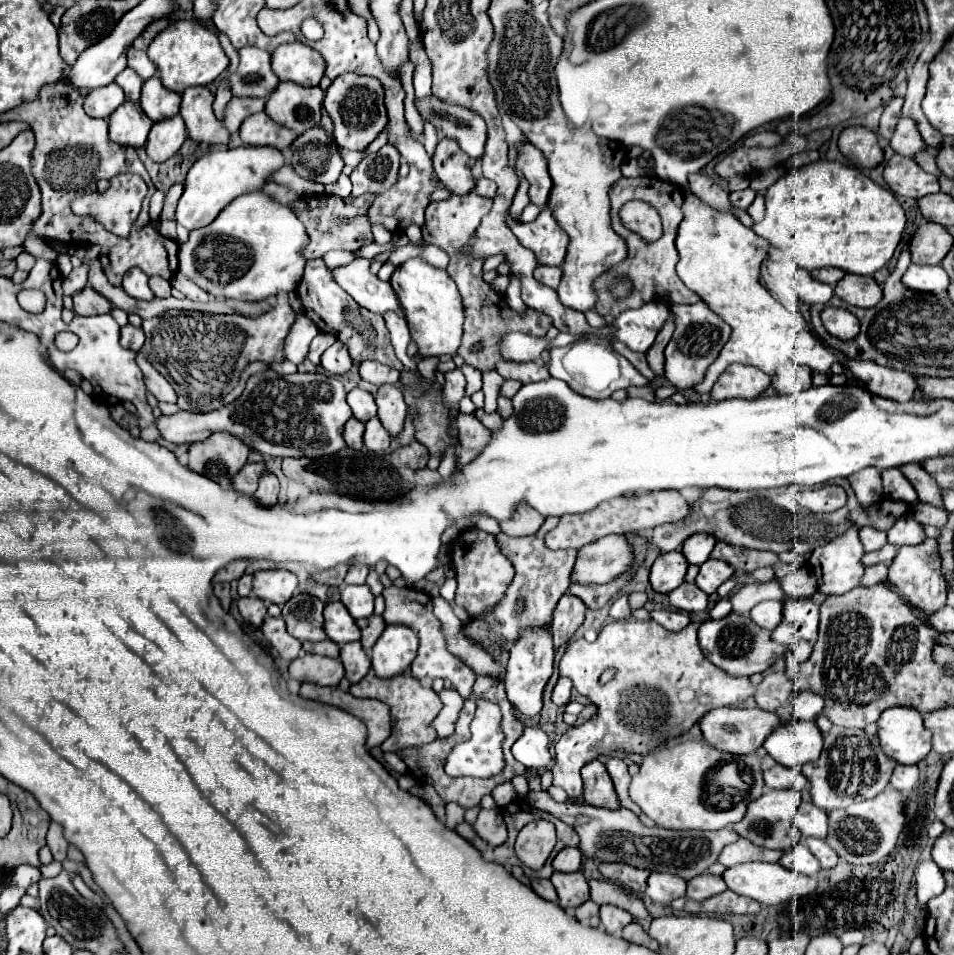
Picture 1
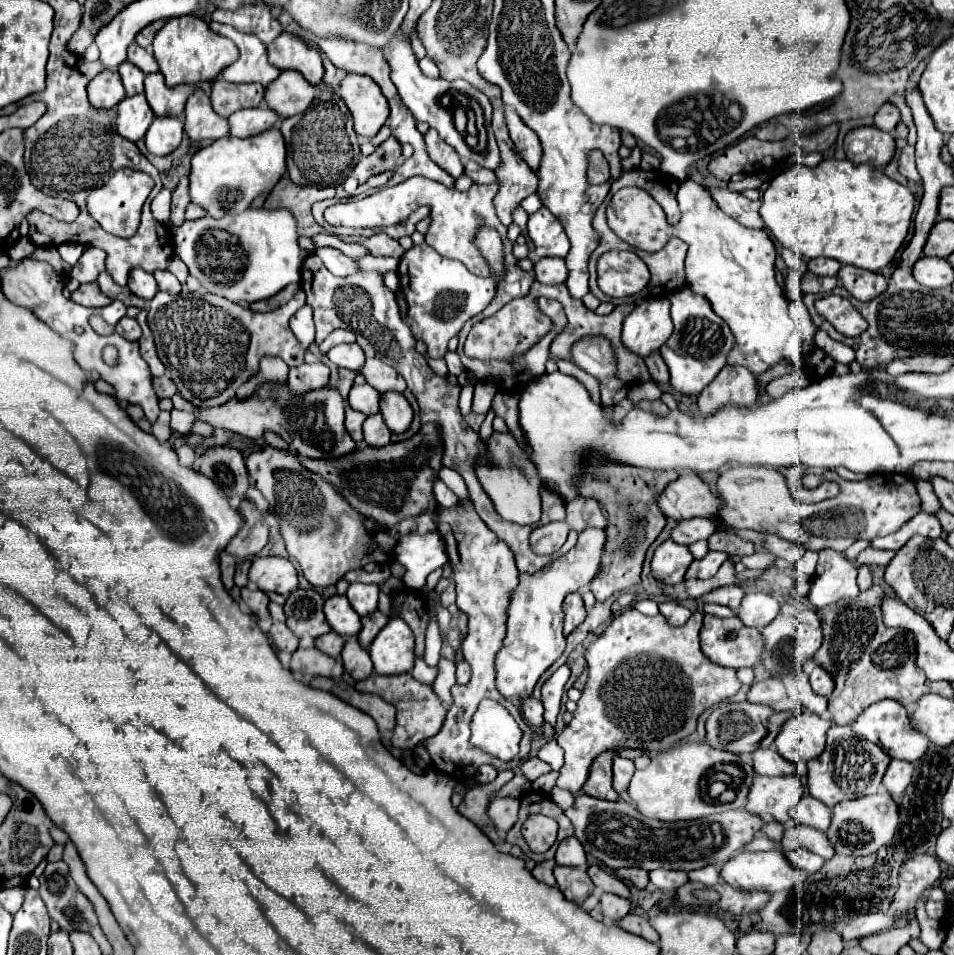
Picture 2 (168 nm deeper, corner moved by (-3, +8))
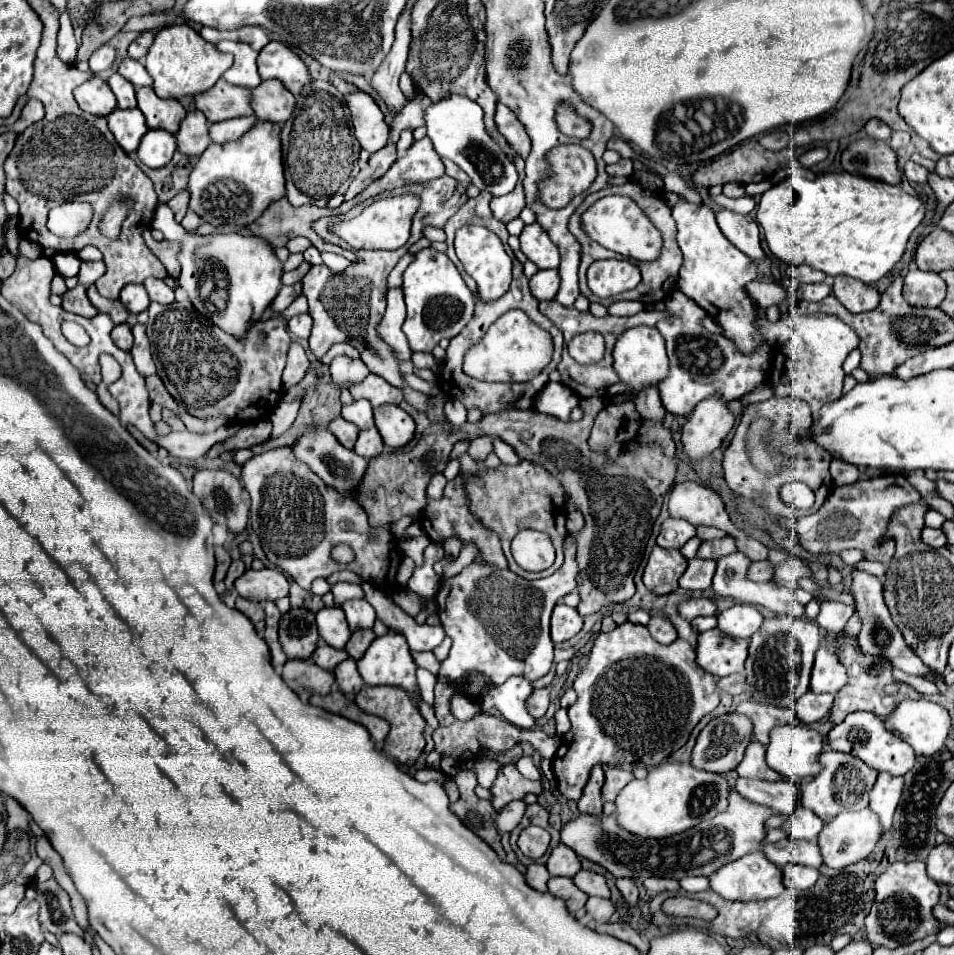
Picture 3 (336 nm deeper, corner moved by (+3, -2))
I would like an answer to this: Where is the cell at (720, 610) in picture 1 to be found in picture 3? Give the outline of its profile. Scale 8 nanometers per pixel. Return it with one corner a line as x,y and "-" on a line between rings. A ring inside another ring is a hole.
712,615
712,617
698,617
698,619
692,619
692,627
694,627
698,633
708,631
708,629
714,629
716,625
718,625
718,621
716,621
714,615

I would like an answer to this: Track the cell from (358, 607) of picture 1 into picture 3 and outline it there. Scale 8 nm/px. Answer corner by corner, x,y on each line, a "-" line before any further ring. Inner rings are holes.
350,599
350,601
342,603
342,609
346,613
346,619
348,619
348,625
352,631
368,629
374,625
376,611
366,599

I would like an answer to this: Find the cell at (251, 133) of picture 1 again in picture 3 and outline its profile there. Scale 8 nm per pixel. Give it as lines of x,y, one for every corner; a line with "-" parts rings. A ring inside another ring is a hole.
240,117
240,119
230,119
230,121
220,121
210,125
210,139
214,143
226,143
226,141
236,141
244,133
248,133
258,119
252,117

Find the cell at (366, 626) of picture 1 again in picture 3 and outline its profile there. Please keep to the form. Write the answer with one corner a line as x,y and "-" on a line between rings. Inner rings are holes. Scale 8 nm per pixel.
358,629
358,631
354,631
352,637
350,637
350,641
348,641
348,645
346,645
348,655
358,661
358,659
366,653
368,645
370,645
374,639
376,639
376,635
374,635
372,629

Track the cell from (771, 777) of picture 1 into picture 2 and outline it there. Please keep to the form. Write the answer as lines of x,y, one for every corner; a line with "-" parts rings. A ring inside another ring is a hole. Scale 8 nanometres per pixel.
758,747
758,751
752,753
752,767
758,775
794,775
796,771
794,763
780,757
772,747

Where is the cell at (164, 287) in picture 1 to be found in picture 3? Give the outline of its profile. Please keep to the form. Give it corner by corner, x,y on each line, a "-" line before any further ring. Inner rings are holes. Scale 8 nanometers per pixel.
146,279
144,287
150,295
150,301
156,301
160,305
170,305
174,301
174,291
160,279

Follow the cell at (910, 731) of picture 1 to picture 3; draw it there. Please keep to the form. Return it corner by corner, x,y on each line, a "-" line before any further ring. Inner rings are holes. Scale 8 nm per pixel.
866,711
852,713
842,723
834,725
832,731
828,733
828,747
834,751
856,755
862,761
866,761
866,765
870,765
878,771
886,771
890,775
904,775
916,763
914,749
906,741
896,737
892,731
888,731
884,721
878,715
866,713

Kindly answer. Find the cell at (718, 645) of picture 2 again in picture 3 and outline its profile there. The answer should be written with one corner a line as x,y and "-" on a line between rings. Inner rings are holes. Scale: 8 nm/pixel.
710,629
698,635
696,663
716,677
728,677
732,673
744,673
744,661
748,657
748,641
732,639
720,629

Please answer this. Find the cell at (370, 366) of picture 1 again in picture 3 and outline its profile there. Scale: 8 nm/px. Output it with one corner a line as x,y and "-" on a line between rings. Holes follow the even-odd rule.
372,373
364,381
348,385
348,391
352,393
354,399
368,399
372,403
372,407
380,407
384,403
398,405
404,399
400,389
390,387
382,377
372,375

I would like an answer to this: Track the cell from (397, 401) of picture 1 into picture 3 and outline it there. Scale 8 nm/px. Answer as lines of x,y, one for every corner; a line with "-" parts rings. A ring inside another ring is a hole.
382,405
374,409
374,419
384,443
392,449
404,447
414,437
414,421
398,405

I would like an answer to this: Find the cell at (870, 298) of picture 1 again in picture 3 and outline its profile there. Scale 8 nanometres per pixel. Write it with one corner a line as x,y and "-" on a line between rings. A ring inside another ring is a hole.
834,277
832,293
850,313
872,311
880,303
880,293
872,285
862,285
850,277

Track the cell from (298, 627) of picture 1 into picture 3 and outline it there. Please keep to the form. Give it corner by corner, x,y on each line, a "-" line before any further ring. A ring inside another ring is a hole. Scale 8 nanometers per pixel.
294,607
280,619
280,643
290,659
310,659
320,641
314,613
306,607

